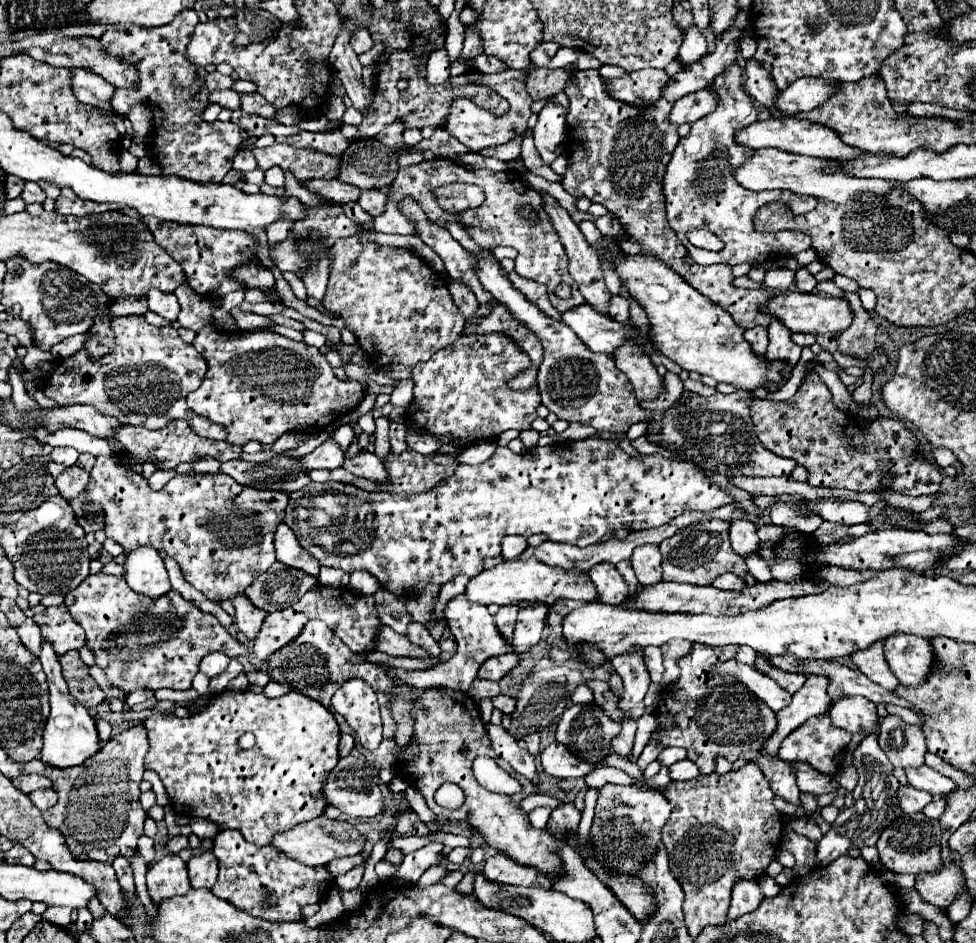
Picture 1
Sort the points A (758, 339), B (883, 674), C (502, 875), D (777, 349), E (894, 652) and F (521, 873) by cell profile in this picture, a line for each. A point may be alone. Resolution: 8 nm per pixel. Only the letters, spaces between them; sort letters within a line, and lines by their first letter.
A
B
C F
D
E

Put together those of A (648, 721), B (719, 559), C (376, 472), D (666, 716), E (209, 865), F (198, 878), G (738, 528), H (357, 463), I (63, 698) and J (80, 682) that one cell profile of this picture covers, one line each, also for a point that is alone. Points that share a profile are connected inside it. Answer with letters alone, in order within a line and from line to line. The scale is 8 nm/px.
A
B
C H
D
E F
G
I
J

